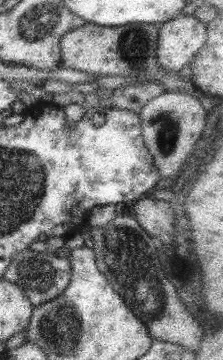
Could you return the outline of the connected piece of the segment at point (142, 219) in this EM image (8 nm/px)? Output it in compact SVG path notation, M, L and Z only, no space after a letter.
M145 198L133 206L133 216L137 222L145 229L149 236L161 238L165 244L173 242L175 238L175 228L173 228L173 210L169 208L167 202Z

